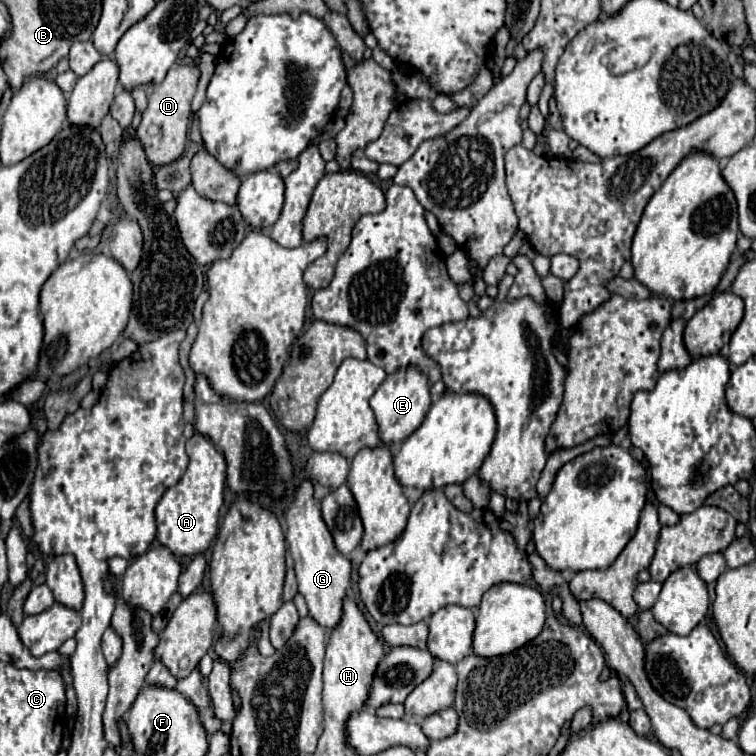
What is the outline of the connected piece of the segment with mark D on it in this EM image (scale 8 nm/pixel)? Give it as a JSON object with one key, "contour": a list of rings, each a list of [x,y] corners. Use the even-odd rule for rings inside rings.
{"contour":[[[174,65],[166,79],[158,85],[148,87],[148,107],[142,115],[142,123],[138,129],[138,139],[144,145],[144,151],[148,155],[148,161],[156,167],[168,165],[176,161],[184,147],[188,137],[188,125],[190,125],[190,101],[194,97],[196,85],[200,79],[200,69],[196,65]]]}

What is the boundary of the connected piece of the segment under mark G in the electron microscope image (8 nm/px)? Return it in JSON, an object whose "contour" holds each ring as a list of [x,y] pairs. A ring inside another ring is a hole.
{"contour":[[[302,479],[294,493],[294,501],[286,509],[286,527],[286,543],[294,557],[298,591],[308,603],[310,617],[314,617],[322,627],[334,629],[342,617],[342,601],[350,589],[350,561],[338,553],[334,545],[334,539],[320,513],[320,501],[314,499],[310,479]]]}

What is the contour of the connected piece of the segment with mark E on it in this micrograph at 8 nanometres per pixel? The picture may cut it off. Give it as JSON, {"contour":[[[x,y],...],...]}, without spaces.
{"contour":[[[414,365],[402,367],[394,373],[390,373],[376,389],[376,393],[370,397],[370,405],[374,409],[378,427],[380,427],[380,439],[384,445],[392,445],[398,441],[404,441],[418,425],[422,423],[424,415],[430,409],[430,383],[428,377]]]}

